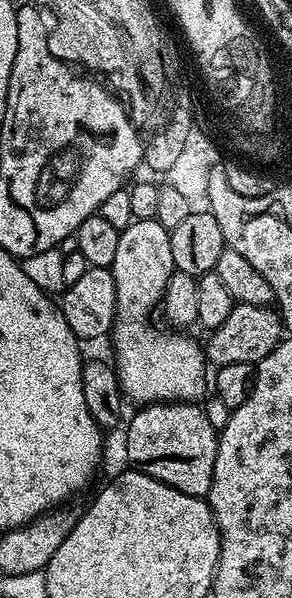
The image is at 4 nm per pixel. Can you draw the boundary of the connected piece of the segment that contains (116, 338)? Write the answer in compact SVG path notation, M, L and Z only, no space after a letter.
M154 219L132 221L129 227L120 232L117 239L117 255L110 270L116 284L116 313L114 325L109 332L109 340L111 339L111 345L115 348L113 364L115 374L119 377L119 389L124 398L128 402L136 401L134 404L139 407L160 403L198 402L209 389L209 362L205 356L204 346L200 342L198 345L193 338L186 337L183 334L186 332L172 331L170 328L158 329L157 326L151 325L151 316L160 308L165 287L172 273L176 272L171 234L168 229L161 227L161 223Z

